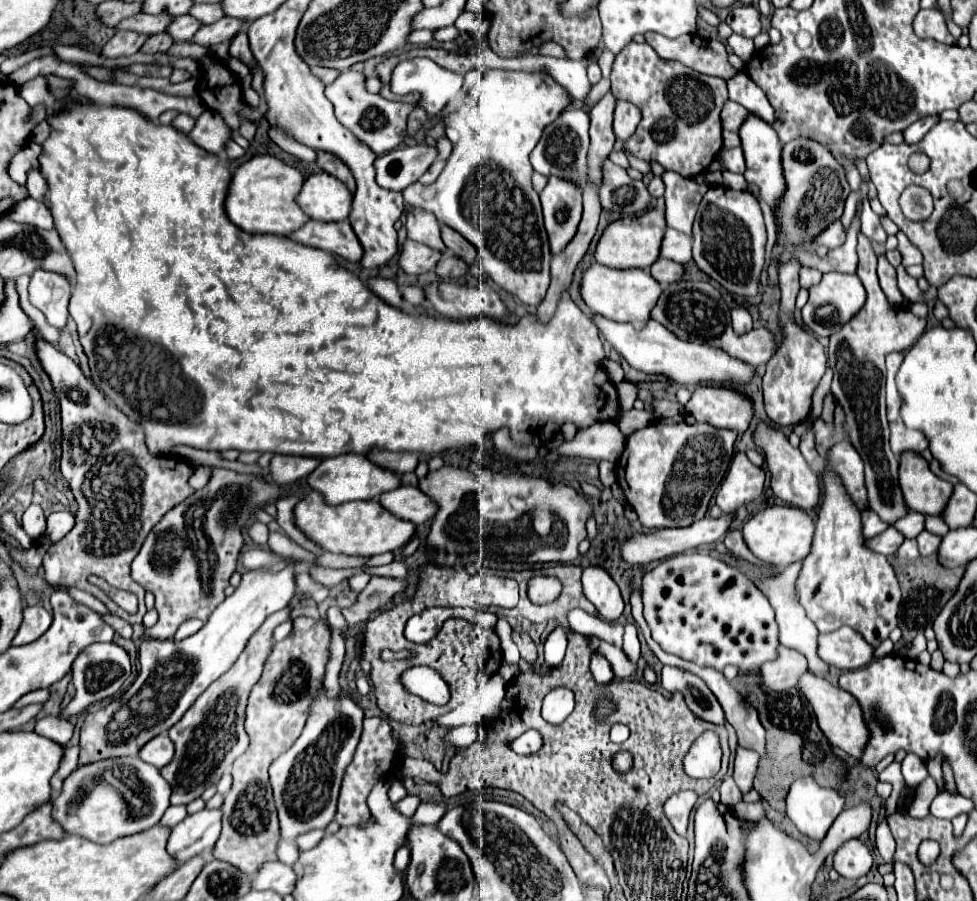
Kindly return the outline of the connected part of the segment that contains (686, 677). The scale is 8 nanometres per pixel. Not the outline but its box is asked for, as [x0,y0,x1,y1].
[660,667,726,725]

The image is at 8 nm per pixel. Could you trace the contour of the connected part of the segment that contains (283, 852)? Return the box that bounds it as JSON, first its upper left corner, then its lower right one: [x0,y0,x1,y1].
[278,841,300,865]

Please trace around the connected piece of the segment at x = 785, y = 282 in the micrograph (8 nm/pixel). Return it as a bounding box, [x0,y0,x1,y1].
[762,259,826,427]

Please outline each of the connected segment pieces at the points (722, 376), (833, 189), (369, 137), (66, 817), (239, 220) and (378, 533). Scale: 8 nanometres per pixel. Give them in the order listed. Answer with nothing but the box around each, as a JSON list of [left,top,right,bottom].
[[594,315,756,385],[778,137,850,245],[326,71,416,155],[52,757,172,843],[226,155,312,235],[296,491,416,557]]

